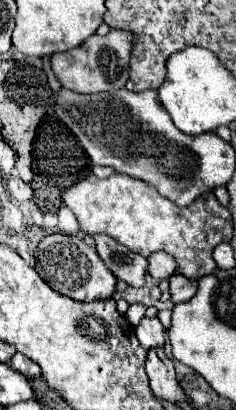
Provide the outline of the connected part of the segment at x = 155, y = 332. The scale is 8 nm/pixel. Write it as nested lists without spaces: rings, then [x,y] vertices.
[[[142,318],[140,324],[136,326],[136,338],[138,342],[150,350],[156,346],[164,346],[164,326],[160,324],[158,318]]]

